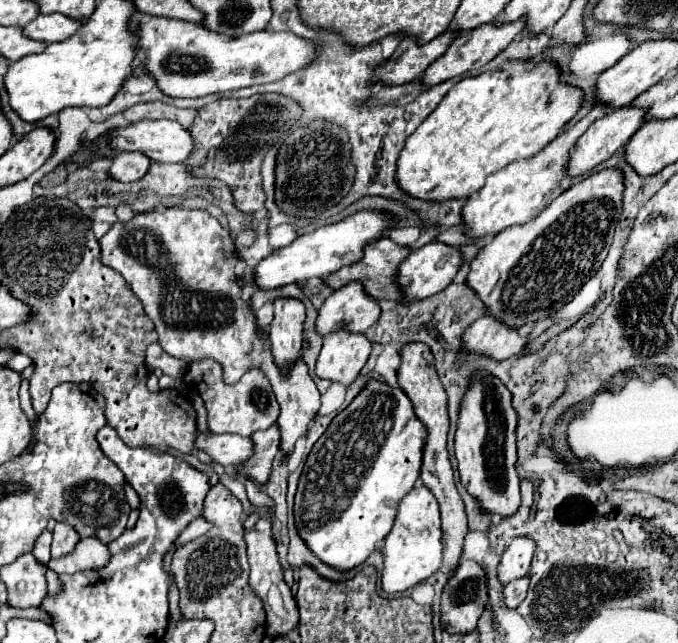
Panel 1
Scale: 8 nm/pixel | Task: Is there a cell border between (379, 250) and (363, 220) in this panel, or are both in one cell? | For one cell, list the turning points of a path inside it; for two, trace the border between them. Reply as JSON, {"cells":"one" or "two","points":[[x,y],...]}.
{"cells":"two","points":[[323,278],[345,266],[356,264],[363,257],[363,250],[369,244],[379,241],[381,238]]}

